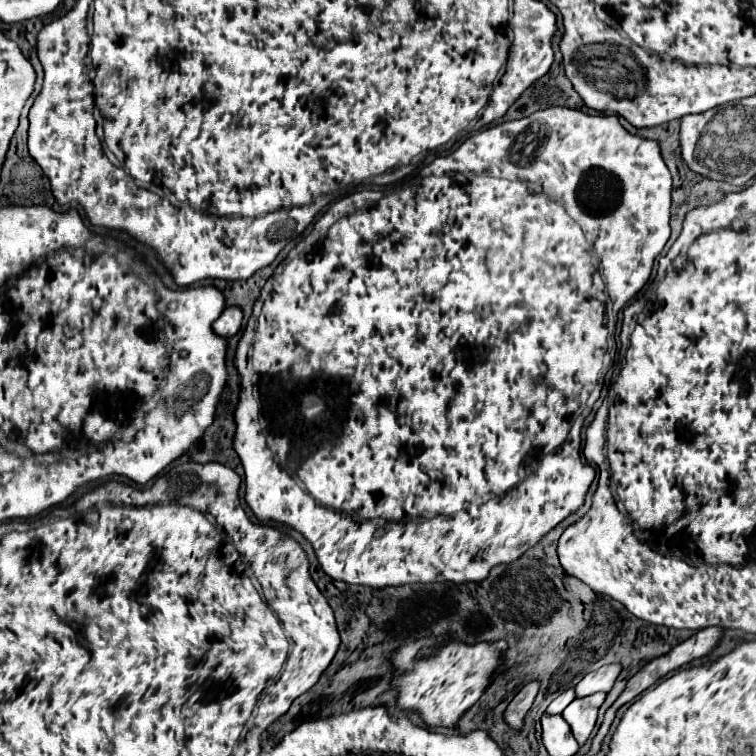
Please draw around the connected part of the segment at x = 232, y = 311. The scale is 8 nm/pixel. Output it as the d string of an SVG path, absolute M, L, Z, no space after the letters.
M229 306L215 320L213 330L215 330L215 334L229 338L229 336L235 336L241 330L241 322L243 322L243 310L239 306Z

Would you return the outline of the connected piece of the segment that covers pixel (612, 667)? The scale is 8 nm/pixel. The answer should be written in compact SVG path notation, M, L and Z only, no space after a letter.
M607 664L607 666L597 668L595 672L589 672L575 686L577 696L589 696L593 692L609 692L611 686L613 686L613 682L617 680L619 672L621 672L619 664Z

